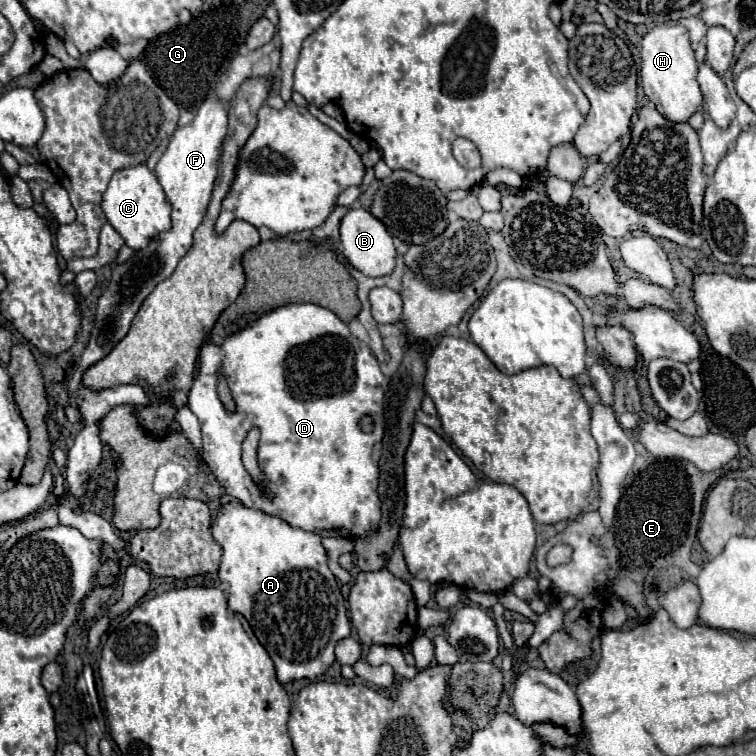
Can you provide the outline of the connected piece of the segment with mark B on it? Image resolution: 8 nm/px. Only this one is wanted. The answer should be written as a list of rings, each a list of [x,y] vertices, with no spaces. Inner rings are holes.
[[[352,208],[340,224],[340,240],[342,240],[342,256],[356,270],[360,270],[362,274],[376,278],[376,276],[386,276],[394,270],[394,266],[396,266],[396,248],[394,248],[392,236],[384,228],[384,224],[380,224],[380,220],[376,220],[370,214],[370,210]]]

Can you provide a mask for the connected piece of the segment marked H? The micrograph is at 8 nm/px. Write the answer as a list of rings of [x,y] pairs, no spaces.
[[[680,24],[656,26],[648,34],[644,34],[640,46],[642,46],[640,76],[642,76],[642,82],[654,90],[660,112],[664,114],[664,118],[668,118],[672,122],[688,122],[688,118],[694,112],[702,110],[702,102],[704,102],[698,82],[696,82],[698,62],[694,58],[694,50],[690,46],[688,30]]]

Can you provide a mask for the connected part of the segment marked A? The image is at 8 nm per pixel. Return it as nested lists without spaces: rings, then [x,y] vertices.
[[[228,502],[218,510],[212,536],[224,548],[218,576],[226,582],[228,606],[250,622],[274,660],[278,682],[320,678],[336,660],[336,644],[352,632],[346,598],[328,568],[322,536],[292,528],[280,516],[238,502]]]

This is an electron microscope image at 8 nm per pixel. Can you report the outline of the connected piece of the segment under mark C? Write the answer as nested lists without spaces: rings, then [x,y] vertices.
[[[138,164],[132,168],[124,168],[118,170],[110,184],[108,190],[104,194],[102,200],[102,210],[108,218],[108,222],[116,228],[116,232],[120,232],[120,236],[124,236],[126,246],[134,248],[134,250],[142,250],[150,244],[150,240],[154,240],[158,234],[170,230],[170,212],[172,206],[156,178],[156,174],[152,170],[148,170],[146,164]]]

